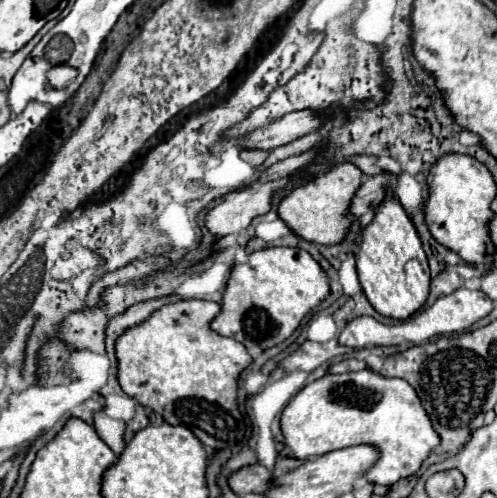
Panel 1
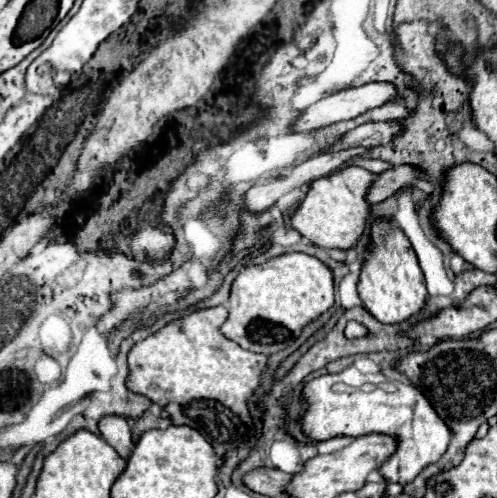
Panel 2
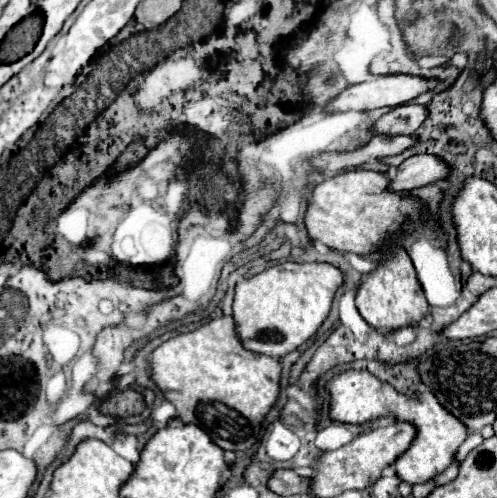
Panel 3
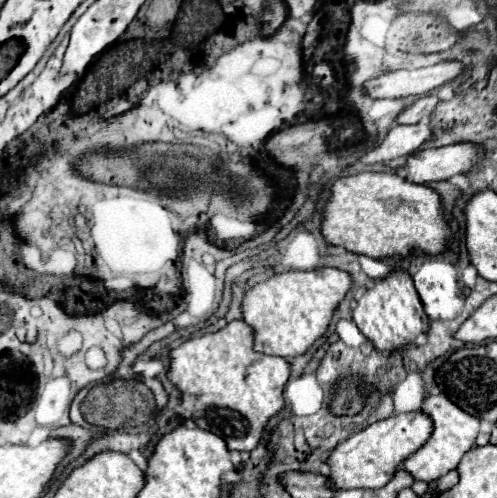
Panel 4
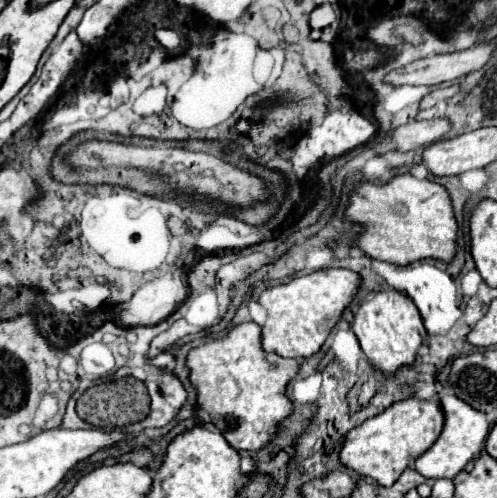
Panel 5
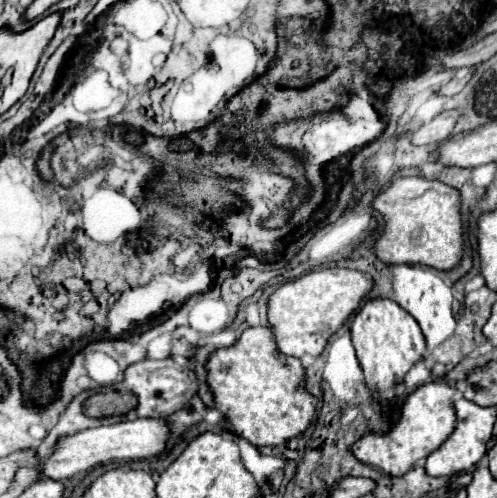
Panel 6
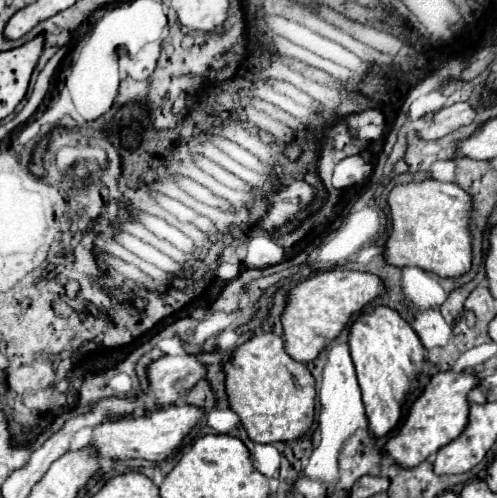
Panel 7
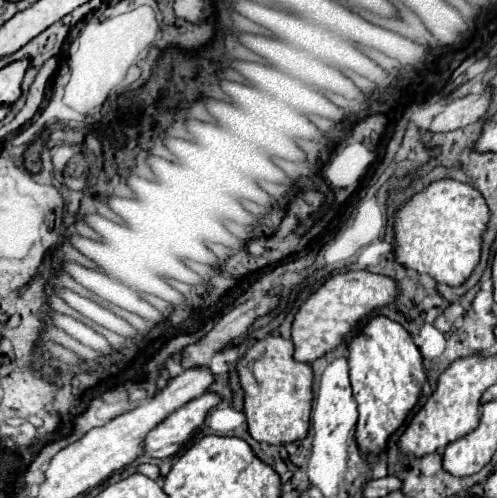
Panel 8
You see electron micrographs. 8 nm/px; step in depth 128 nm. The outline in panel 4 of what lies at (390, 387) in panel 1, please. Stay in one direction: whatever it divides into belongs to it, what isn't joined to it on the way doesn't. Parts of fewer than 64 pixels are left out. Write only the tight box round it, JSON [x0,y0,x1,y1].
[404,394,480,482]

